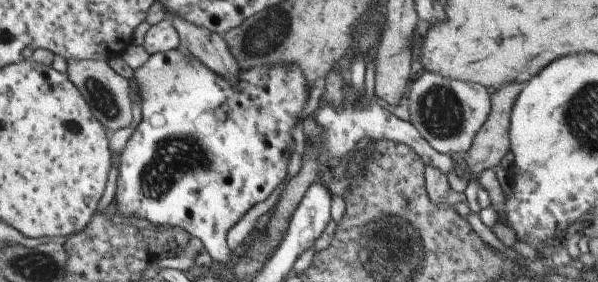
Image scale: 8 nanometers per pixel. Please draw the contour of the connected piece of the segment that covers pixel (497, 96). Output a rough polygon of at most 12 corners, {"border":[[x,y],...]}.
{"border":[[506,82],[464,155],[470,175],[510,152],[510,115],[523,85]]}

